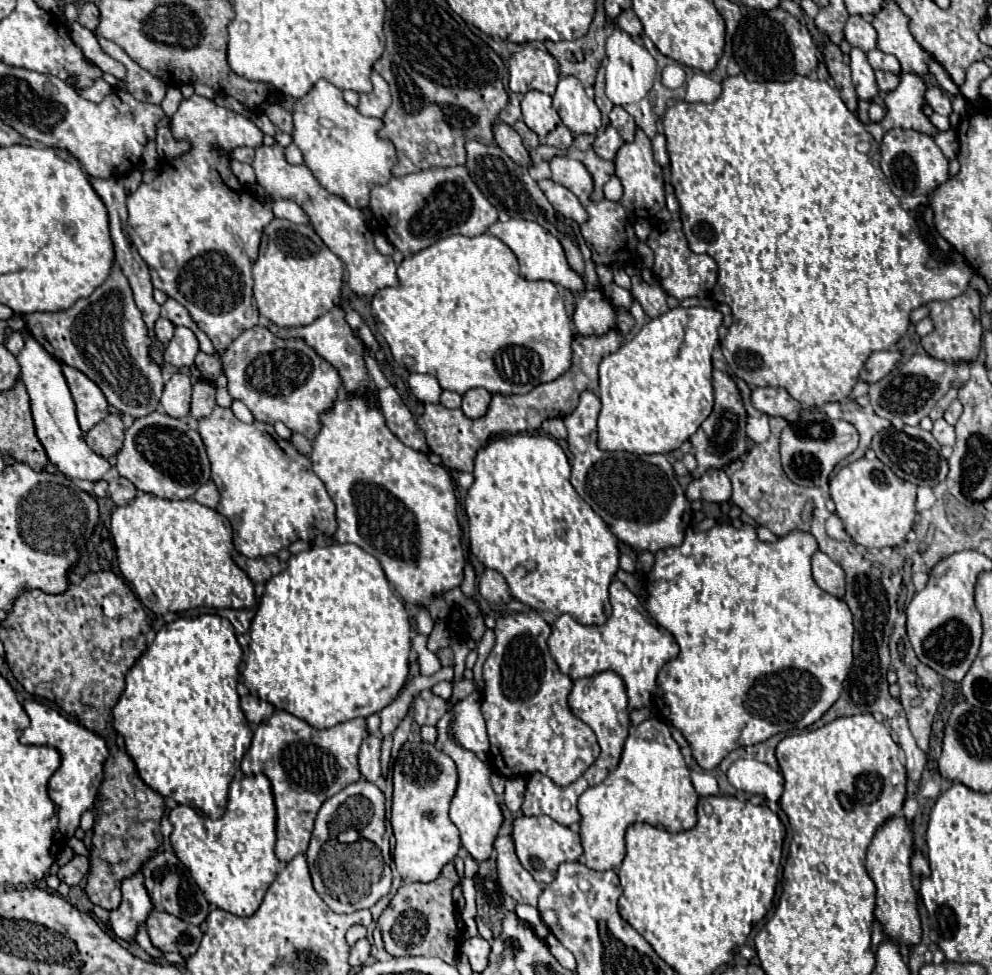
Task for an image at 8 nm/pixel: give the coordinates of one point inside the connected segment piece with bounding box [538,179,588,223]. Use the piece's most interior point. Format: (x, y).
(560, 198)

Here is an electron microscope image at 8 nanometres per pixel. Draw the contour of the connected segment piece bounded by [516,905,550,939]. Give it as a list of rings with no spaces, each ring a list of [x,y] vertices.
[[[518,905],[518,907],[516,907],[516,915],[518,915],[520,919],[530,921],[530,923],[536,927],[536,933],[538,933],[542,939],[550,933],[548,927],[544,925],[544,921],[542,921],[542,917],[540,917],[540,913],[538,913],[536,907],[532,907],[532,905]]]

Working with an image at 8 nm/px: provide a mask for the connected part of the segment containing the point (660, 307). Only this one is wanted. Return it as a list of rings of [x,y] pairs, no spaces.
[[[640,275],[632,277],[632,295],[638,299],[644,313],[650,319],[660,317],[662,313],[668,311],[664,289],[660,285],[648,285]]]

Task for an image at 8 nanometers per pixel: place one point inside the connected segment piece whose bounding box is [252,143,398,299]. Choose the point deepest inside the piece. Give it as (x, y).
(342, 228)

